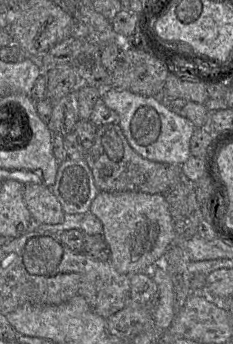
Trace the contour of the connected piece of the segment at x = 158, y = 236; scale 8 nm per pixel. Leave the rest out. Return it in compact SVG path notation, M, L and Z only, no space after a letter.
M100 191L90 210L102 223L102 236L110 248L110 263L121 274L150 271L160 264L165 252L176 242L169 205L163 194Z

